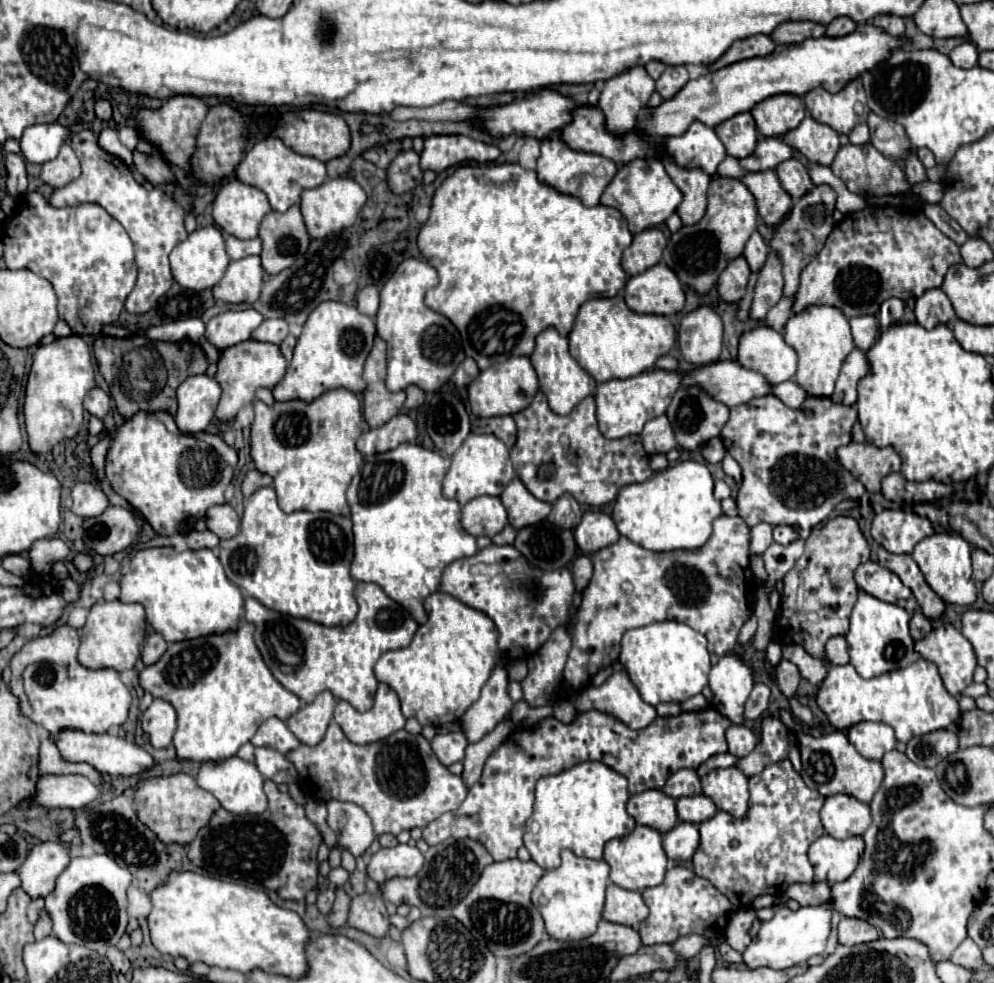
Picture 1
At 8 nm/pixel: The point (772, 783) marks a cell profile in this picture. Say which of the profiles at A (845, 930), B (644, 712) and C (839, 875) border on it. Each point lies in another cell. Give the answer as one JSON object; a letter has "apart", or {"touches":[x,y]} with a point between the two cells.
{"A":"apart","B":"apart","C":{"touches":[809,859]}}

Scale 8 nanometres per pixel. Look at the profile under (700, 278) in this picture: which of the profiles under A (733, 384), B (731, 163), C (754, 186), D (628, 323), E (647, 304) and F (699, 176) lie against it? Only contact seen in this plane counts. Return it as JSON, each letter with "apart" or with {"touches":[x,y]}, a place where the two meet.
{"A":"apart","B":{"touches":[728,176]},"C":{"touches":[752,197]},"D":"apart","E":{"touches":[674,273]},"F":{"touches":[706,206]}}

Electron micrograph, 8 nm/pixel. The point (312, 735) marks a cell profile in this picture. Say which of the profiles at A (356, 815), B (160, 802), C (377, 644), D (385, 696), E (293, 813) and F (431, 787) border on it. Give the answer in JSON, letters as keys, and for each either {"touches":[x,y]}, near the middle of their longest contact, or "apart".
{"A":"apart","B":"apart","C":{"touches":[319,693]},"D":{"touches":[333,710]},"E":"apart","F":{"touches":[320,740]}}

